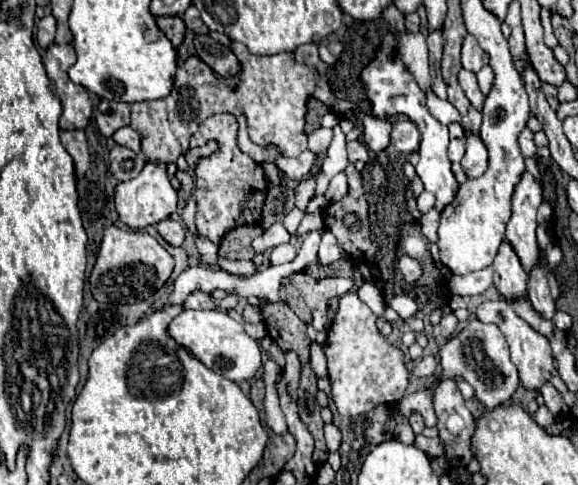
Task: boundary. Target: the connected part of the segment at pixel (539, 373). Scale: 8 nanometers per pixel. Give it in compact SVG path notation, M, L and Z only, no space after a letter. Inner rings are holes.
M487 300L483 304L477 306L477 318L481 322L493 322L499 326L499 330L505 334L507 342L509 342L509 348L511 348L511 360L513 364L519 368L519 378L521 378L521 386L535 392L535 390L541 390L541 386L545 382L551 380L551 370L553 370L553 354L551 354L551 346L549 346L549 340L535 332L525 320L521 320L513 306L505 300Z

